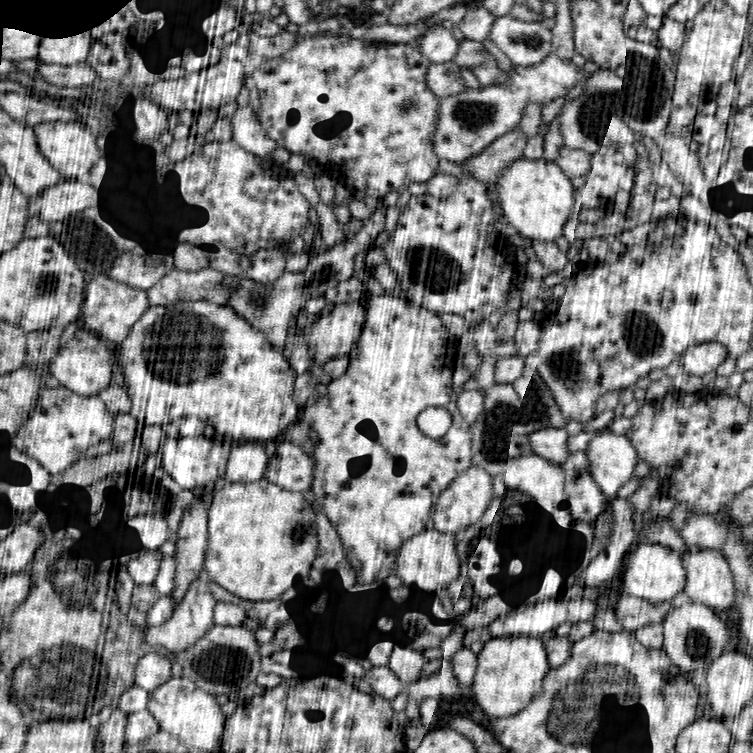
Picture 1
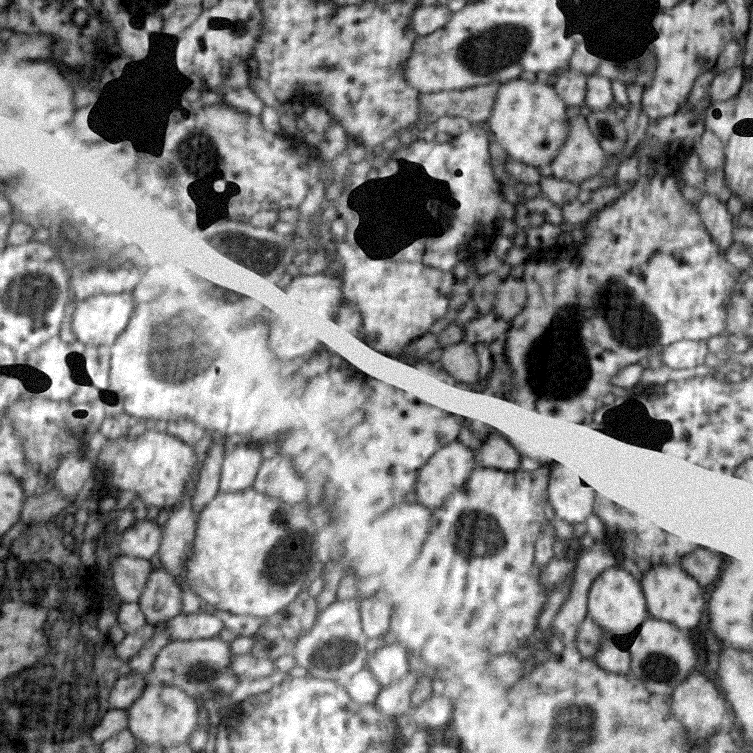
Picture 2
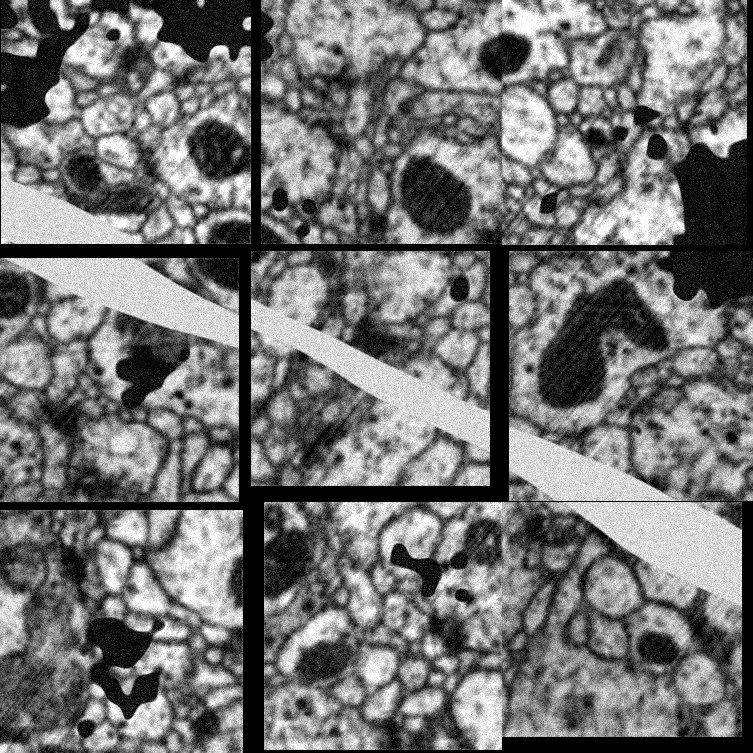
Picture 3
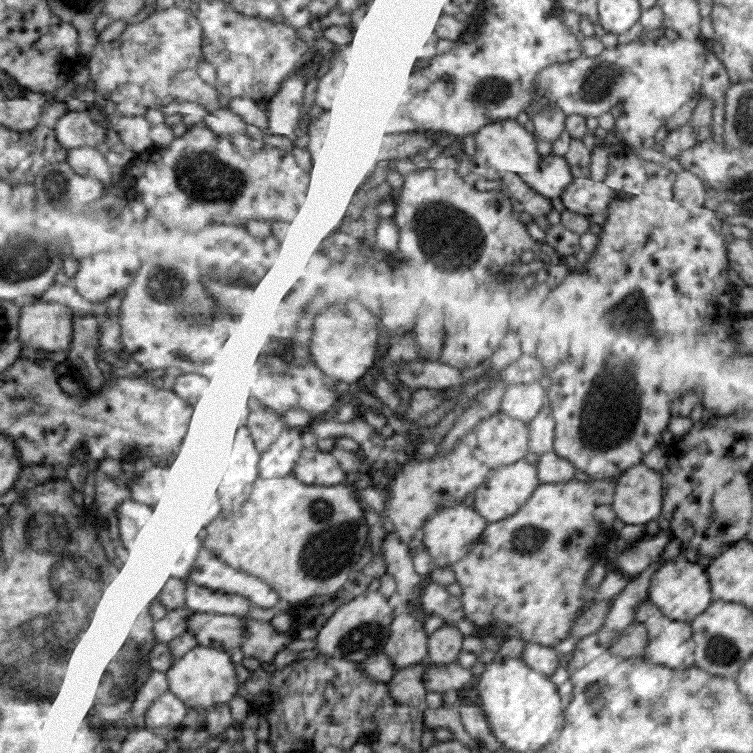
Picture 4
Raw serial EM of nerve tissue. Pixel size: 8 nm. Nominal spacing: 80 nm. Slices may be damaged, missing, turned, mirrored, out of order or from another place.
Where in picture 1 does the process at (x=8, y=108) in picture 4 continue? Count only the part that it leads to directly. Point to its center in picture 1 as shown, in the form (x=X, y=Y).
(x=73, y=150)

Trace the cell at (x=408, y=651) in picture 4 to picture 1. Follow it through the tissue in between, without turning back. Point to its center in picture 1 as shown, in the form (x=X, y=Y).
(x=410, y=665)

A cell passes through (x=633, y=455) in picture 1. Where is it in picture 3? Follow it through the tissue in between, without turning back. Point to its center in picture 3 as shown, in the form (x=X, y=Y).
(x=606, y=448)

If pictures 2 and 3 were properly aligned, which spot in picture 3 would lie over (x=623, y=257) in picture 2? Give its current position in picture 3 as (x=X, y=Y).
(x=634, y=271)

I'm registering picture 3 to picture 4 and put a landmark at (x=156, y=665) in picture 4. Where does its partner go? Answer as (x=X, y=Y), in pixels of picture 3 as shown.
(x=89, y=689)

